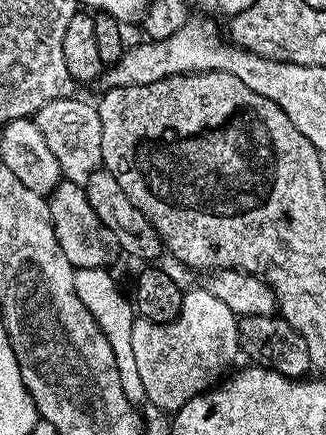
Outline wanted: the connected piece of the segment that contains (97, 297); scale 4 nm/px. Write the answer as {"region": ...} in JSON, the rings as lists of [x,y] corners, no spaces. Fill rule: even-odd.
{"region":[[[85,268],[76,270],[73,288],[77,288],[77,296],[81,296],[81,304],[89,308],[93,320],[105,332],[109,344],[113,348],[113,356],[117,360],[117,372],[121,376],[121,386],[125,388],[125,396],[133,403],[139,404],[147,397],[145,388],[141,384],[141,376],[137,372],[137,359],[133,357],[133,324],[137,317],[137,311],[132,299],[127,298],[119,291],[115,278],[110,269]]]}

